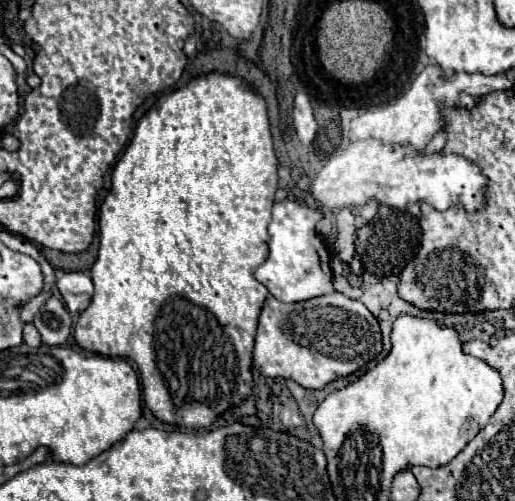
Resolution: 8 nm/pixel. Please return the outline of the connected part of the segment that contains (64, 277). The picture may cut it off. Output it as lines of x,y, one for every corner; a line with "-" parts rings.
62,271
58,273
58,291
66,303
66,307
72,313
80,313
88,307
88,301
92,299
94,285
92,279
82,271

